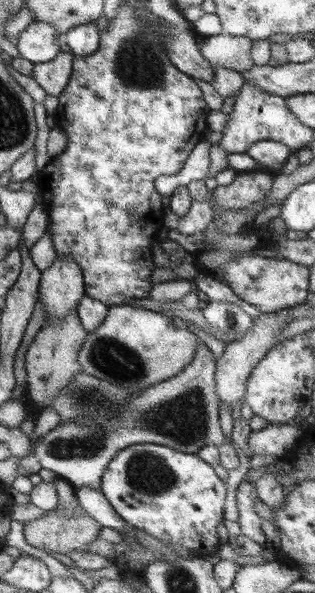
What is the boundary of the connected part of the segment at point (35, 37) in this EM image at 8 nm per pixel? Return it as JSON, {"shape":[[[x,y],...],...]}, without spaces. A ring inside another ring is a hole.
{"shape":[[[35,20],[19,35],[17,49],[23,59],[33,63],[47,63],[59,54],[61,35],[55,25]]]}

